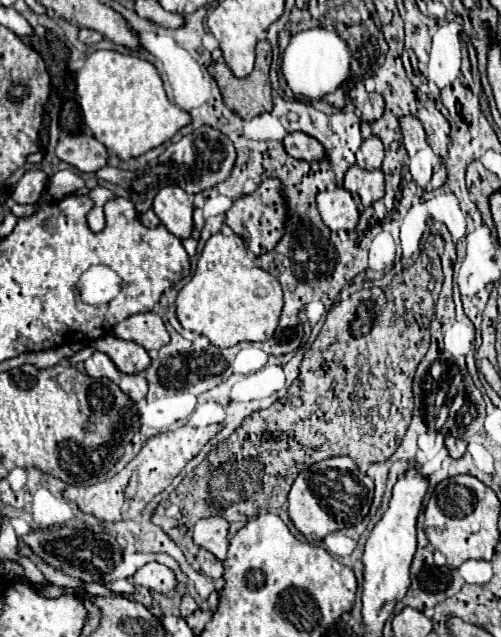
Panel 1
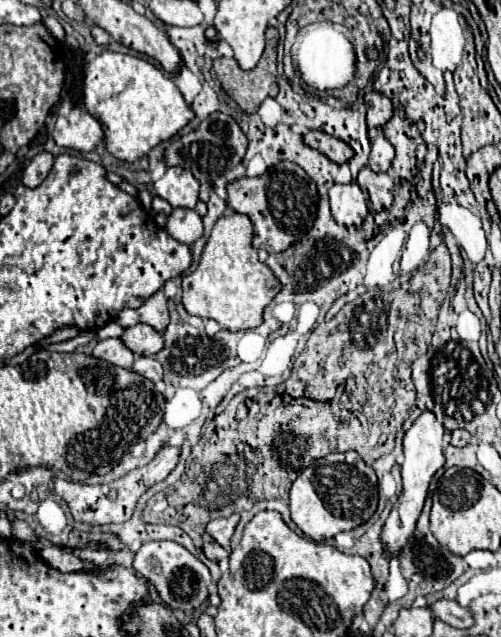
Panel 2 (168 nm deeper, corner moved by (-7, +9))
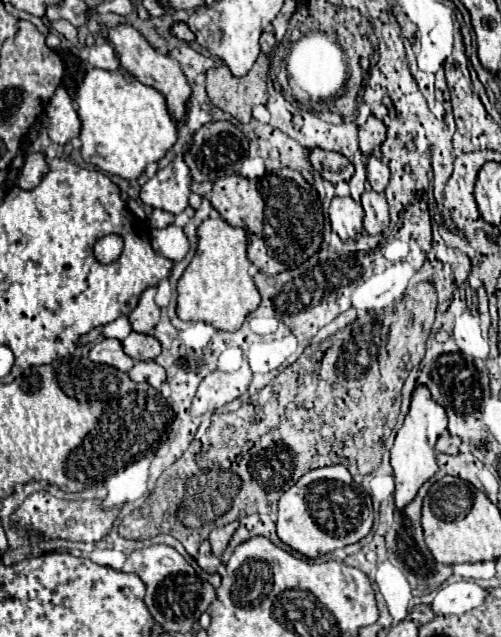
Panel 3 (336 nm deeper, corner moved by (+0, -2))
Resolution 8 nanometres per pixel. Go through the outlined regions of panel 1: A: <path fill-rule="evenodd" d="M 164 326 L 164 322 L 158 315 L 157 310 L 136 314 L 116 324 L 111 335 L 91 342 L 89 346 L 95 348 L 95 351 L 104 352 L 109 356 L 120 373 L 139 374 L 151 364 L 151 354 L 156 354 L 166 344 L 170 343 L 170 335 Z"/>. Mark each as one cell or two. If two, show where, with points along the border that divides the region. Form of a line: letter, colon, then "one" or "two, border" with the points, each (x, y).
A: two, border (112, 334), (122, 339), (139, 343), (150, 354)

